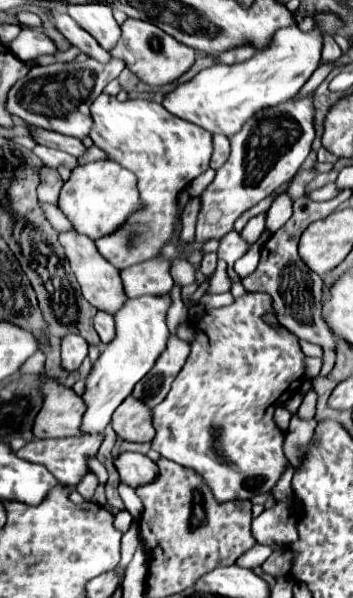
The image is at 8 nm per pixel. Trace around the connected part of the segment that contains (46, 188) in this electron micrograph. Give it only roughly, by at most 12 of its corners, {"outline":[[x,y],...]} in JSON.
{"outline":[[48,166],[42,168],[38,186],[40,202],[58,206],[64,182]]}

